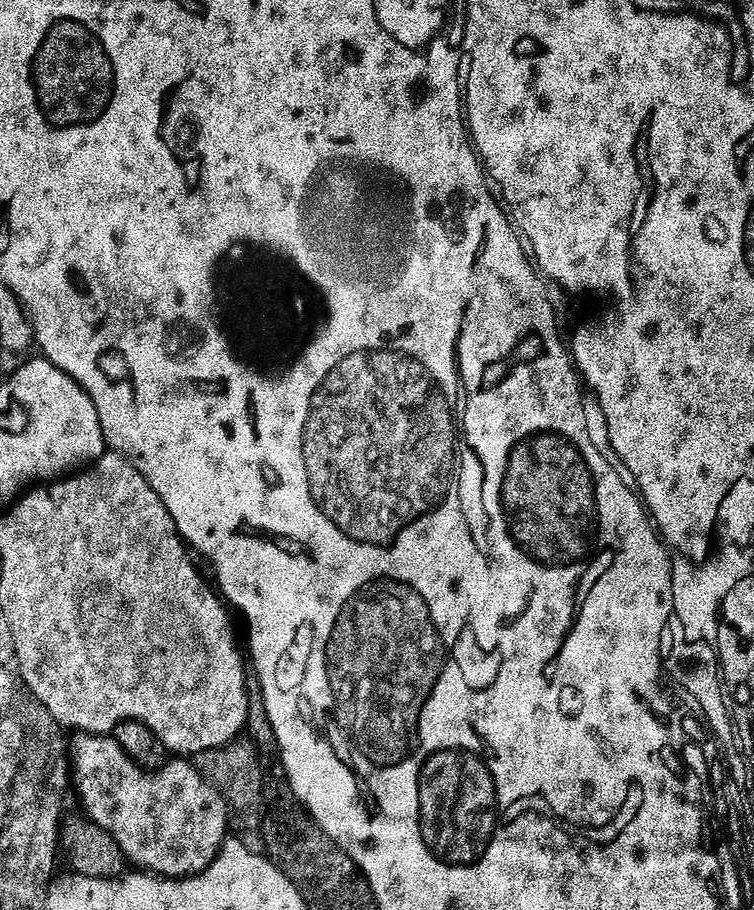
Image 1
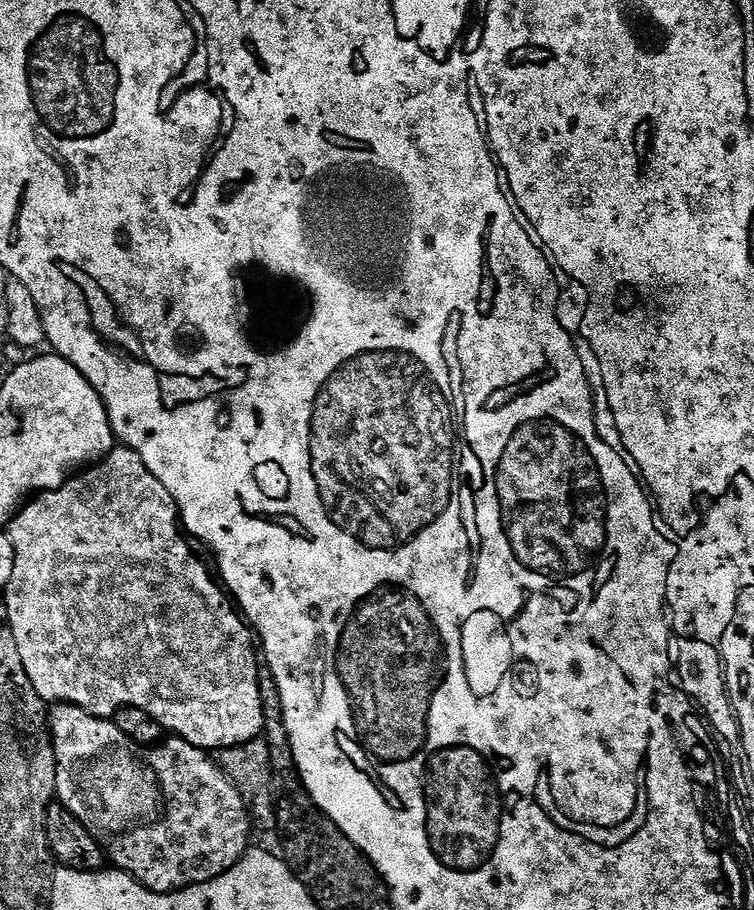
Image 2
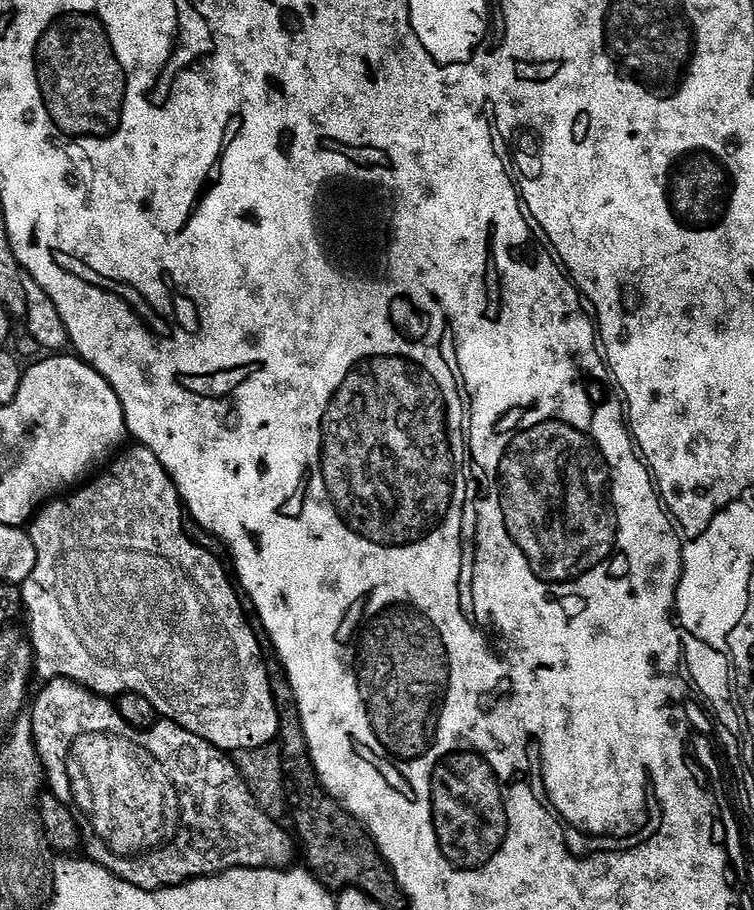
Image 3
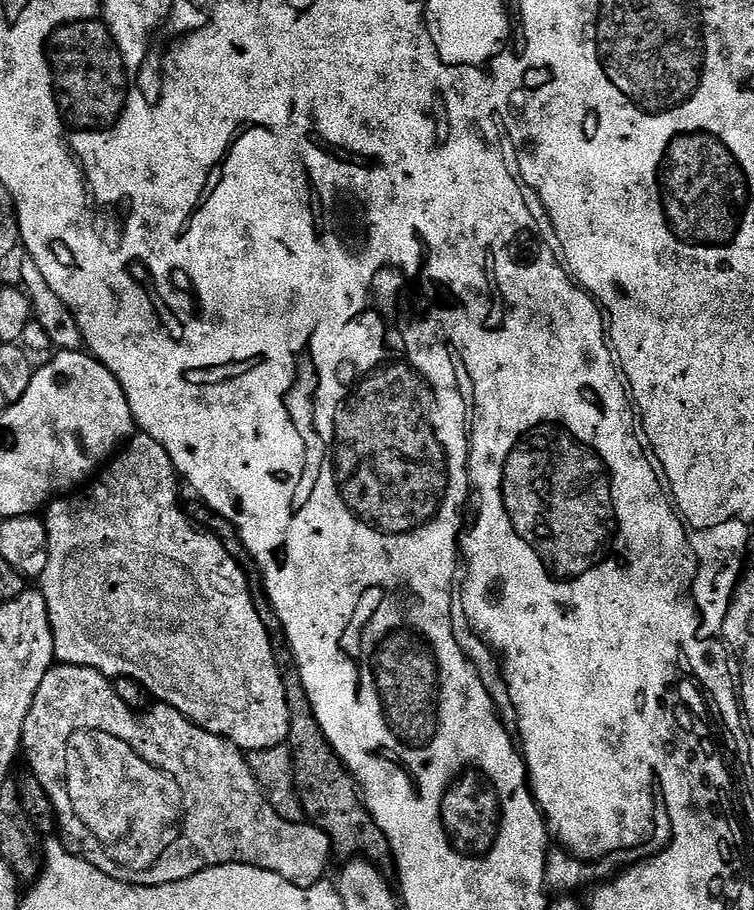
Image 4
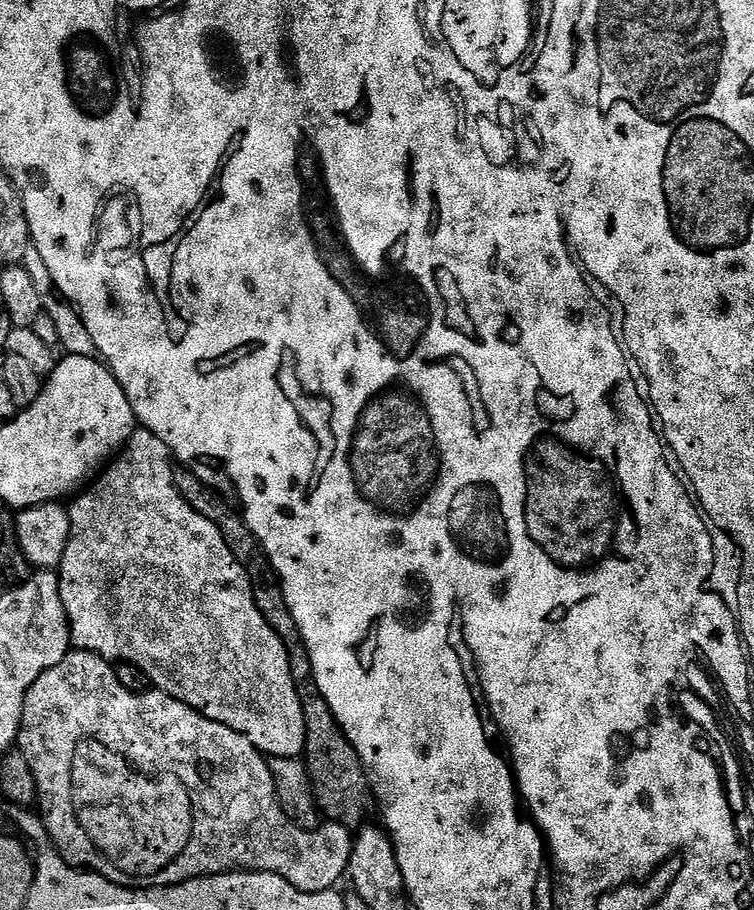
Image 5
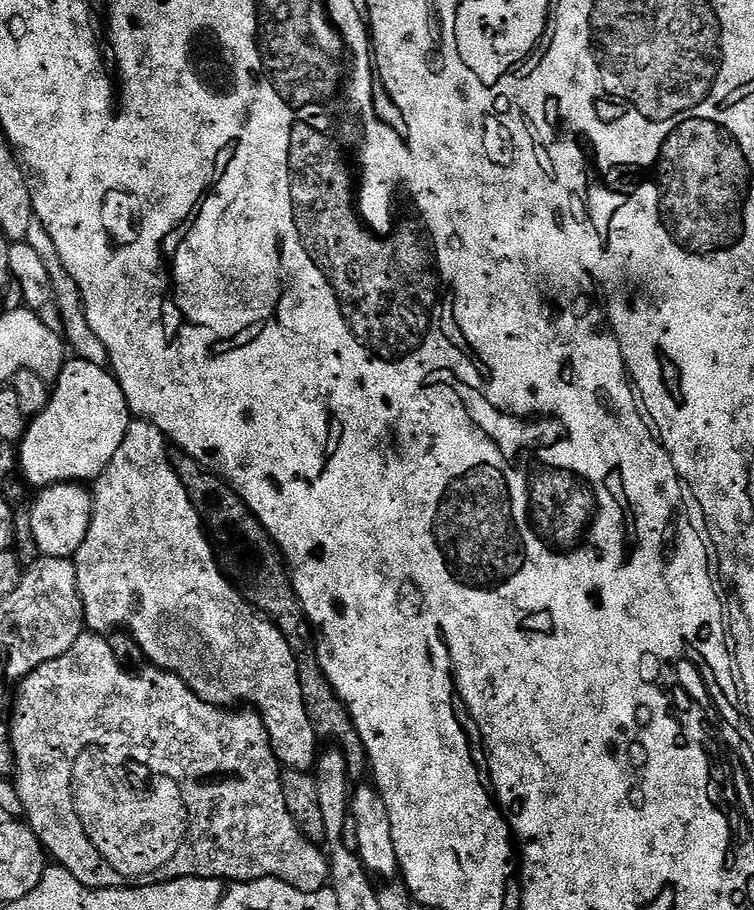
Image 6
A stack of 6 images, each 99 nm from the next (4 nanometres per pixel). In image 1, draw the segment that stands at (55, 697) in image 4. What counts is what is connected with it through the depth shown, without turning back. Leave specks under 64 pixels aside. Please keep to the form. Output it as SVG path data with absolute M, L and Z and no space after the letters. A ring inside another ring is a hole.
M80 734L75 739L76 741L73 739L70 744L70 772L74 777L74 792L80 795L80 804L84 807L83 815L113 836L114 841L118 842L118 846L121 847L122 854L125 855L129 865L137 864L140 867L137 869L153 876L163 876L169 880L187 880L189 876L197 876L199 872L205 872L215 862L216 855L220 853L225 840L229 839L230 836L230 809L224 797L213 784L208 783L208 779L198 771L195 763L184 758L172 758L159 772L147 772L145 768L140 768L128 757L126 750L122 750L122 746L118 746L118 742L111 735Z

